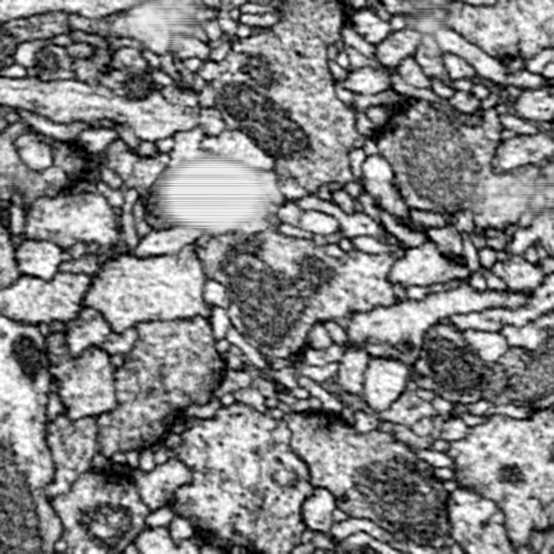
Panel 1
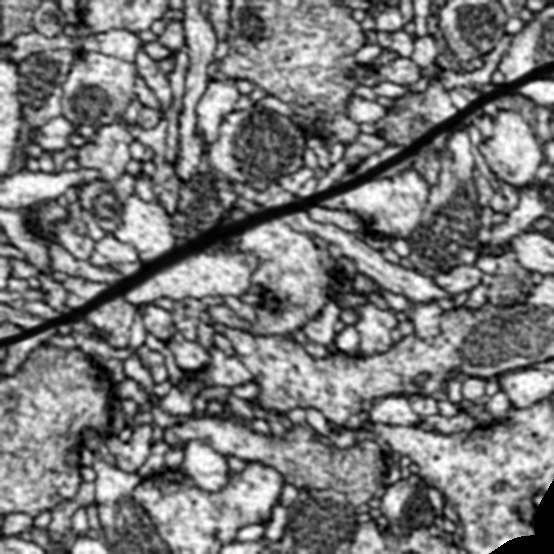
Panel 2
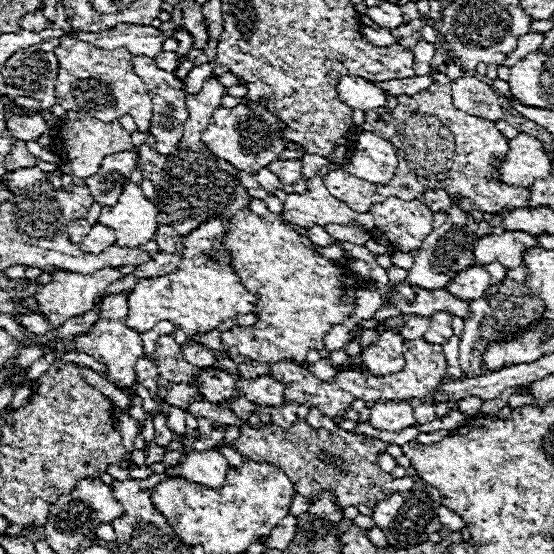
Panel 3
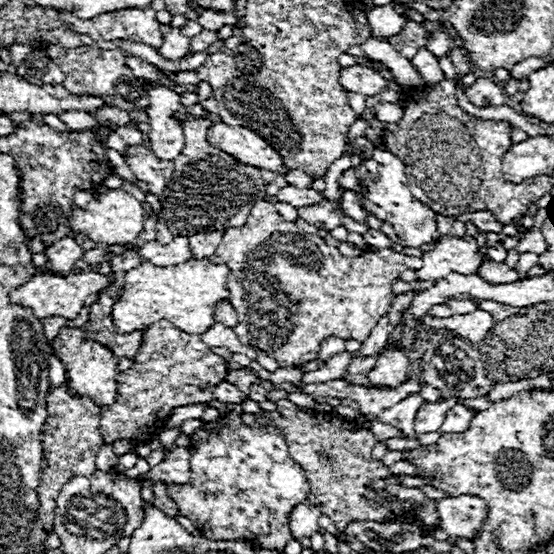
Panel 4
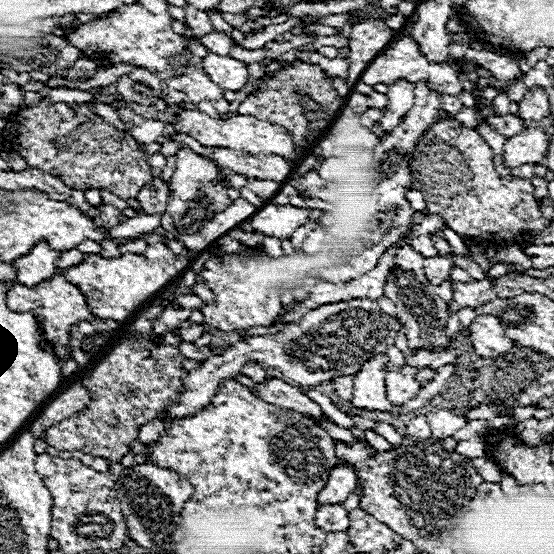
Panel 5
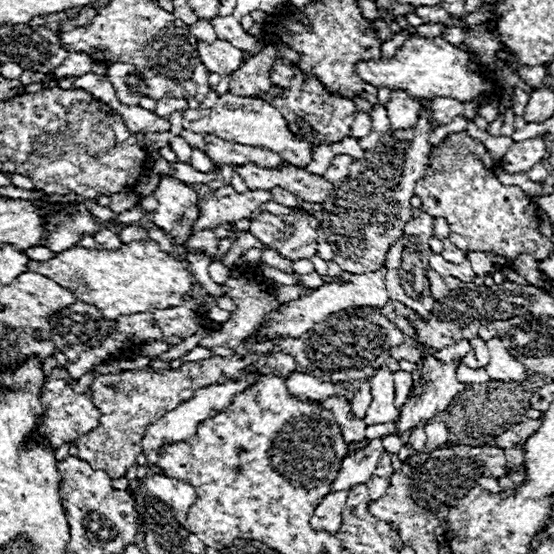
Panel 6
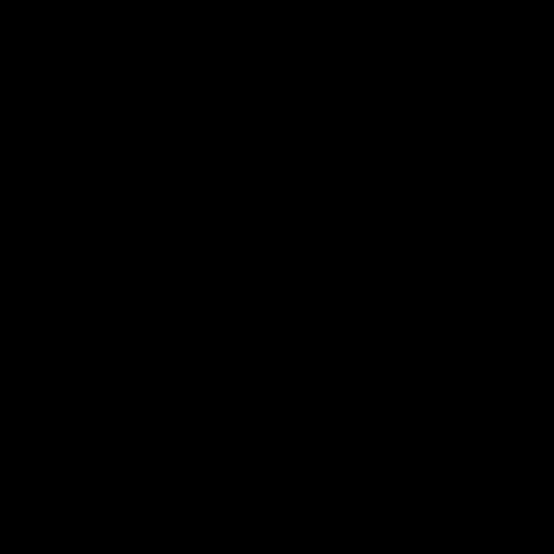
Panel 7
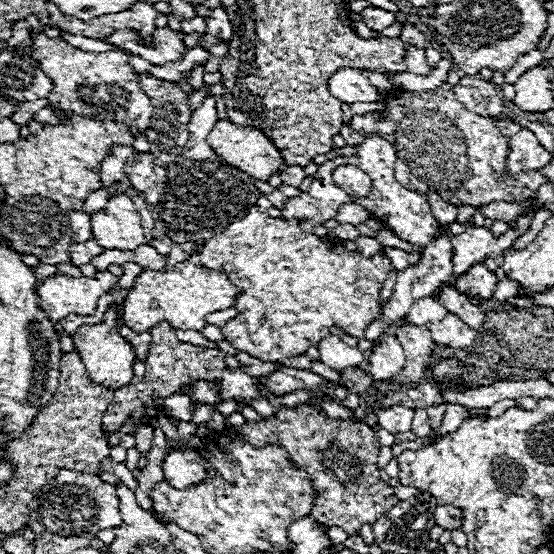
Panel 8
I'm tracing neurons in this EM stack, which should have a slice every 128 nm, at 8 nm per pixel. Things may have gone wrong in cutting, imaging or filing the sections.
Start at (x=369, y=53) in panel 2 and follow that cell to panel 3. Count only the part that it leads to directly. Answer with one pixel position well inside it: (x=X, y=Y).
(x=383, y=37)

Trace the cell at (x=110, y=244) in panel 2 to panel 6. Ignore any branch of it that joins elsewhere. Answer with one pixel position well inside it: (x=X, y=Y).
(x=6, y=262)

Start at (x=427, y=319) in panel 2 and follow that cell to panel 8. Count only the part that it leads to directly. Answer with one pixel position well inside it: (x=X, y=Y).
(x=452, y=332)

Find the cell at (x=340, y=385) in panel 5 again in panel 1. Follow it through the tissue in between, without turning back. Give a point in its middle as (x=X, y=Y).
(x=350, y=378)

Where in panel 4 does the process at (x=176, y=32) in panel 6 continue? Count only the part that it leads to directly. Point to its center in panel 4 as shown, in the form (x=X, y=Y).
(x=138, y=24)

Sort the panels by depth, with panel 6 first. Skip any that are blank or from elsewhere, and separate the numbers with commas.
6, 5, 1, 4, 8, 3, 2

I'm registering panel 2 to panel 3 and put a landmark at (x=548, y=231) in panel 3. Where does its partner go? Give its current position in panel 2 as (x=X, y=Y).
(x=548, y=229)

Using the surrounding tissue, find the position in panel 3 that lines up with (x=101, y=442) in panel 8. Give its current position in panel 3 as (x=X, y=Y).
(x=107, y=446)

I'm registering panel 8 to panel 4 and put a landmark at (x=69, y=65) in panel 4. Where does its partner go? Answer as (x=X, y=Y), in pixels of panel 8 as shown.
(x=59, y=66)

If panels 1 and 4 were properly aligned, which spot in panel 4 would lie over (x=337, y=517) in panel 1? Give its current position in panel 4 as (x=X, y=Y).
(x=337, y=525)

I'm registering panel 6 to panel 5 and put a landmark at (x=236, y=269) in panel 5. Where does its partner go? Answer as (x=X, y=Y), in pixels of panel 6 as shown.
(x=255, y=275)

